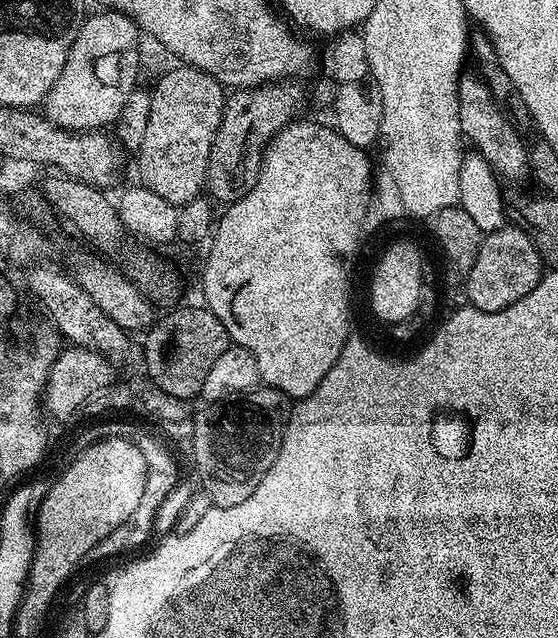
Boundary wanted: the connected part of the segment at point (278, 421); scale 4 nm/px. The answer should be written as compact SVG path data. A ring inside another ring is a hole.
M258 385L251 391L245 391L241 395L234 395L232 399L220 403L211 403L202 406L202 411L197 411L192 416L193 433L193 467L201 478L200 490L209 494L212 506L230 507L247 501L251 493L263 481L267 469L275 465L275 457L279 457L281 442L285 436L285 426L289 424L289 412L291 400L279 389Z

